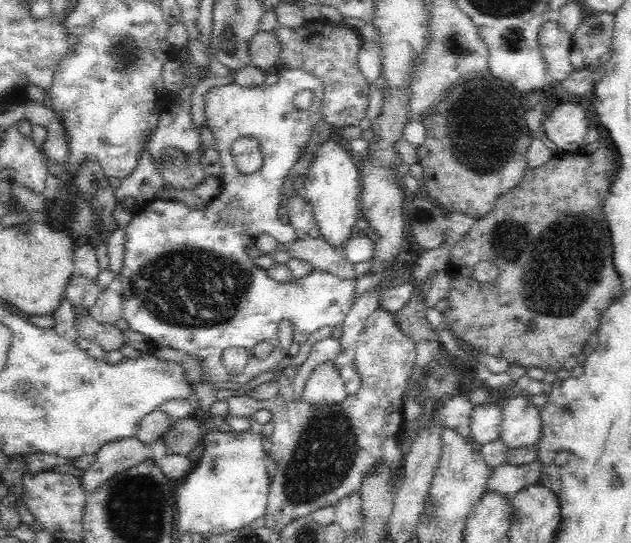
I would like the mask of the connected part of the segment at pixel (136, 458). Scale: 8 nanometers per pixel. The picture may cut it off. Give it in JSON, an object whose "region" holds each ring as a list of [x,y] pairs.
{"region":[[[125,437],[104,444],[96,452],[96,460],[82,475],[87,493],[97,491],[107,480],[145,461],[157,464],[165,455],[167,447],[161,439],[141,442],[137,437]]]}

